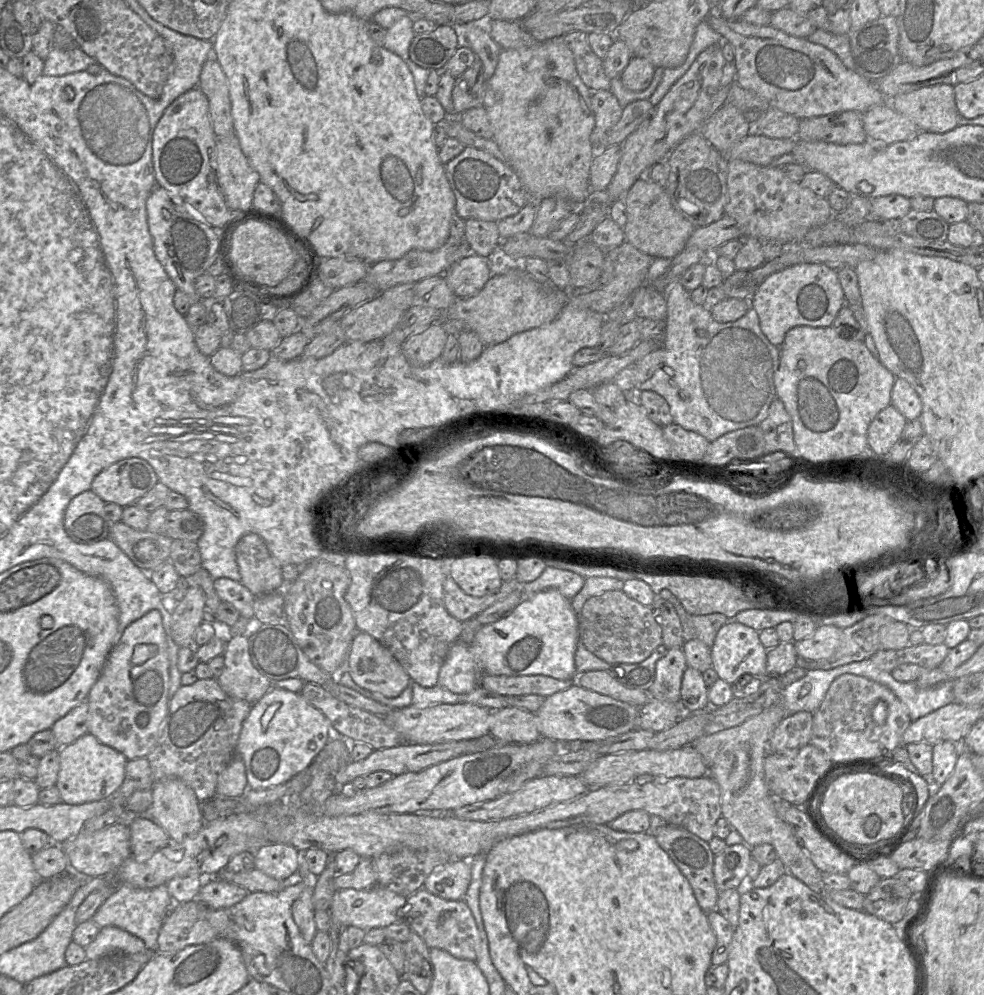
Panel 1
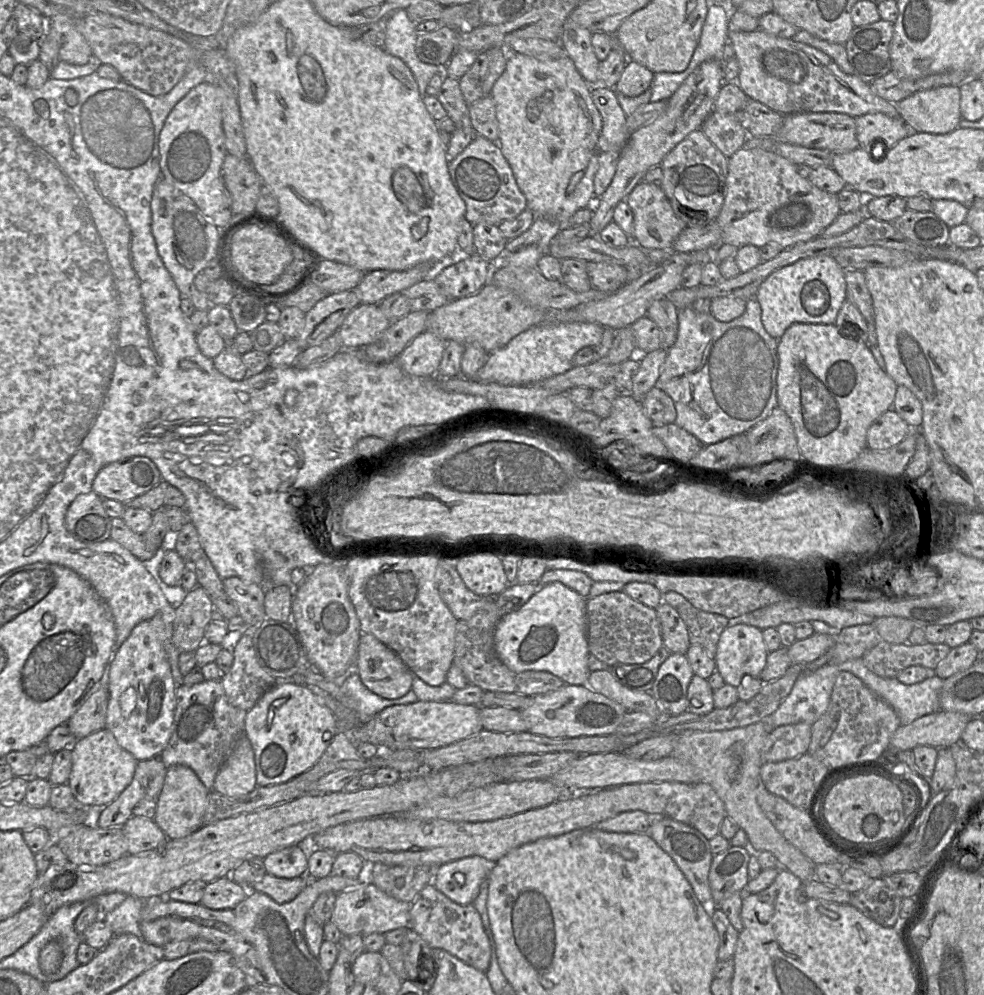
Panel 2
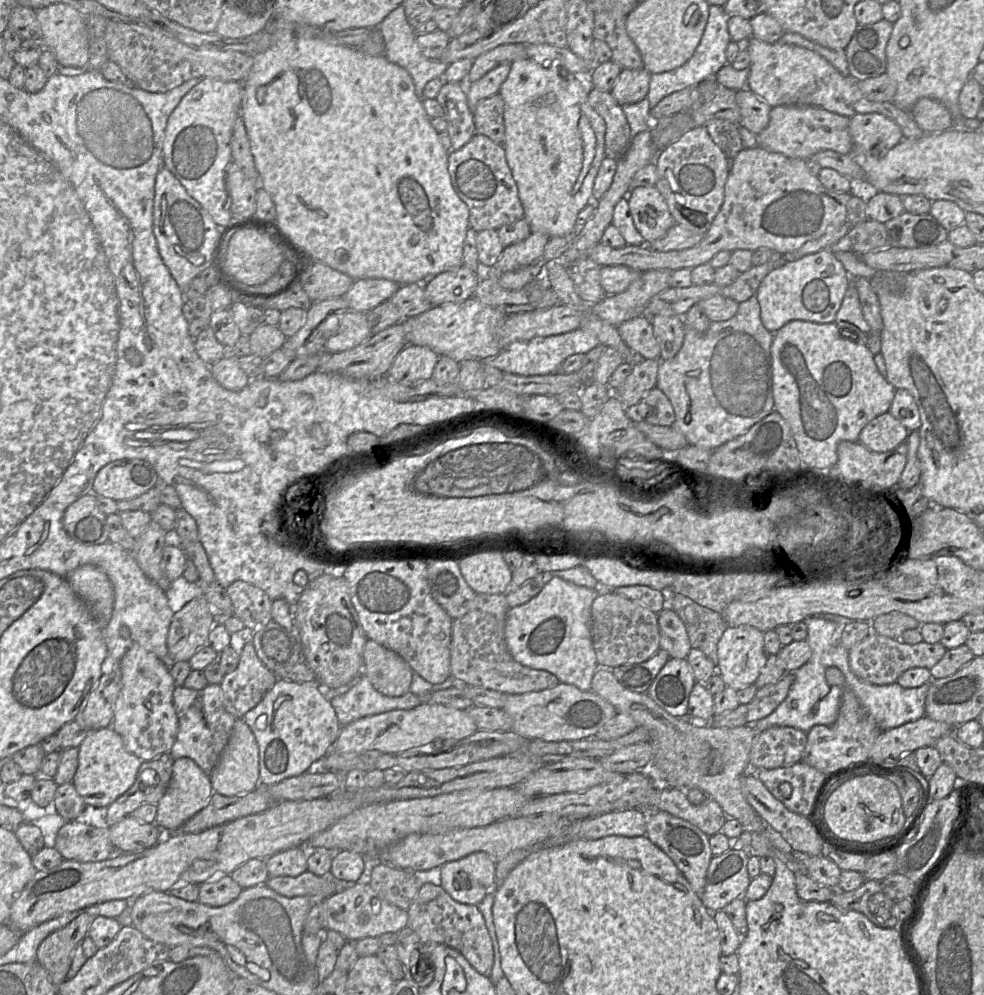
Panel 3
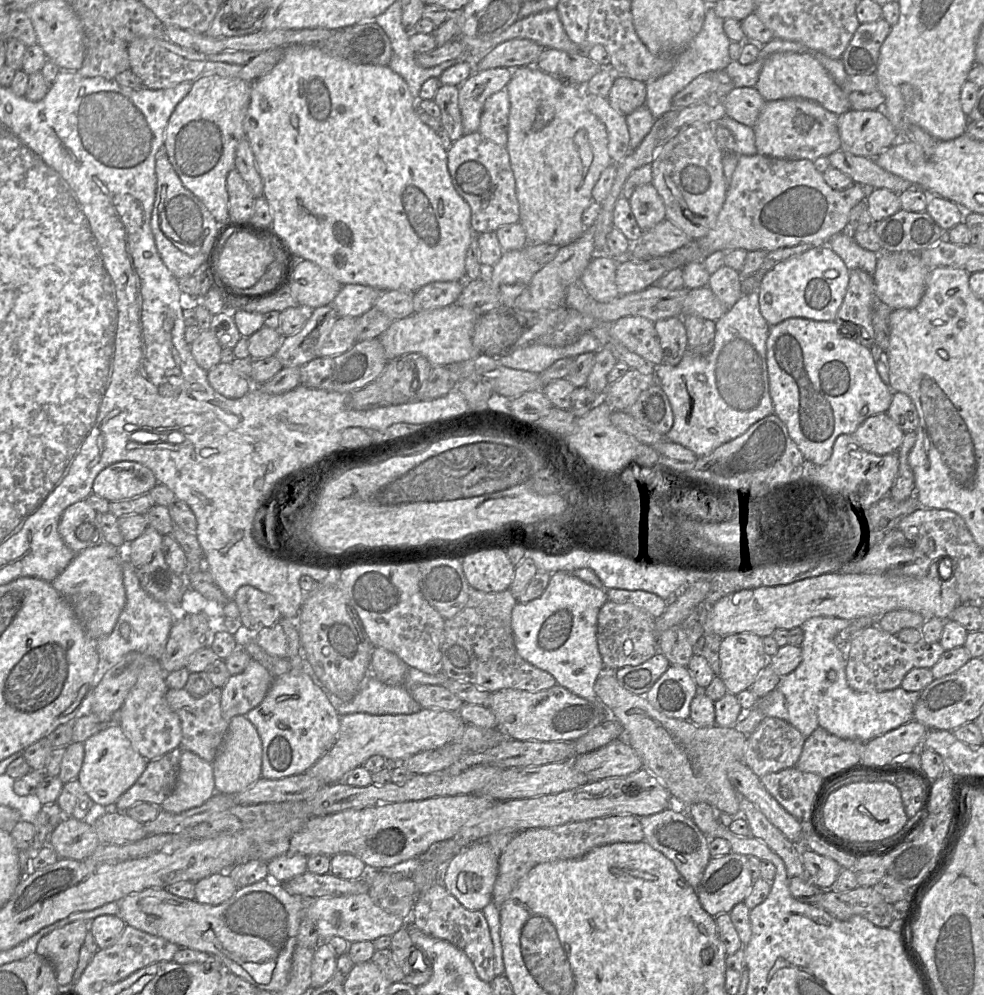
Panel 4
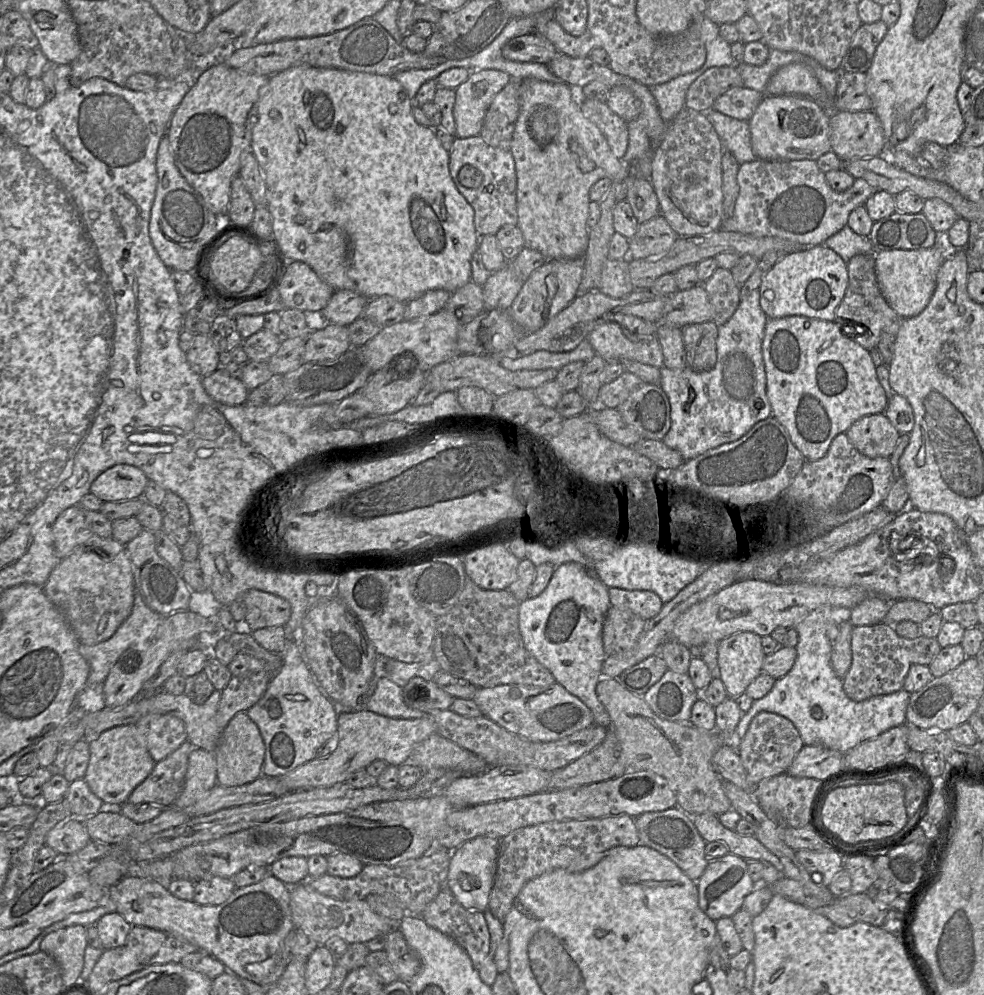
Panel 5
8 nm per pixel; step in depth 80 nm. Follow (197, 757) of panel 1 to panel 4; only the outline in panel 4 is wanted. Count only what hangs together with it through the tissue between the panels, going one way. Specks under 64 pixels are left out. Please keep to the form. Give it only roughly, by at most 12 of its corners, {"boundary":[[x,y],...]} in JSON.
{"boundary":[[168,688],[180,748],[213,762],[229,722],[221,688],[201,697]]}

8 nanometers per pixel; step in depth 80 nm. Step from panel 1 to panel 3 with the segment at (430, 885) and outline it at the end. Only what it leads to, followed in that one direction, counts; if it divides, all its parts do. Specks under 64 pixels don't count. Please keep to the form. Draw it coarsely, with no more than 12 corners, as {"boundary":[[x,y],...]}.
{"boundary":[[477,851],[443,864],[435,879],[477,906],[496,890],[496,864]]}

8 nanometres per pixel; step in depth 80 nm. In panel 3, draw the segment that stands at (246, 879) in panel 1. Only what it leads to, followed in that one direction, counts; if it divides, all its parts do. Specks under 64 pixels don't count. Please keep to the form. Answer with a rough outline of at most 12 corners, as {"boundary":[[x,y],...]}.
{"boundary":[[308,870],[269,877],[265,884],[288,898],[323,900],[348,885]]}

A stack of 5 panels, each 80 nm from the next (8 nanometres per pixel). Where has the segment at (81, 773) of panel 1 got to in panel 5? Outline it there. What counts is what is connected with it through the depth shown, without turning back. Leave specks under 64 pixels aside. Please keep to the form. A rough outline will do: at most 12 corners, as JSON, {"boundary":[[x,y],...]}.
{"boundary":[[135,724],[89,742],[83,779],[123,804],[155,761]]}

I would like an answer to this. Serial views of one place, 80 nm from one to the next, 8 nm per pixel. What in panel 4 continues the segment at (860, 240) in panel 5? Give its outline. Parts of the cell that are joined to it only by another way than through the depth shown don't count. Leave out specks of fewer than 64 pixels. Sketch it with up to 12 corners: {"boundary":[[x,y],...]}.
{"boundary":[[850,231],[827,245],[849,270],[874,275],[878,253],[859,246]]}

